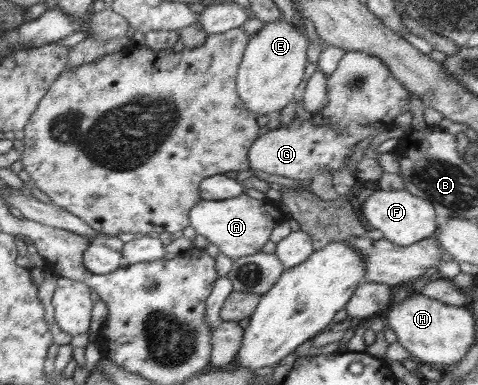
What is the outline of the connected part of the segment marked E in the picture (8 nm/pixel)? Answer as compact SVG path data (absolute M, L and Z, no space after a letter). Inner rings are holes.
M273 21L249 38L236 77L237 93L255 118L279 114L294 103L295 91L305 75L308 39L301 24Z

